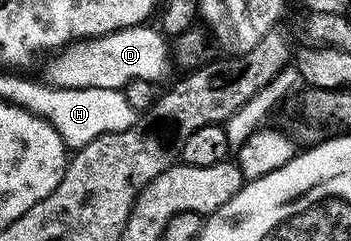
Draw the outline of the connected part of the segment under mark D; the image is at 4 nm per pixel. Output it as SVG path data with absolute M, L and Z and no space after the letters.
M138 24L92 40L76 40L60 48L43 68L42 79L55 88L122 89L131 79L159 82L172 67L168 37L158 27Z

